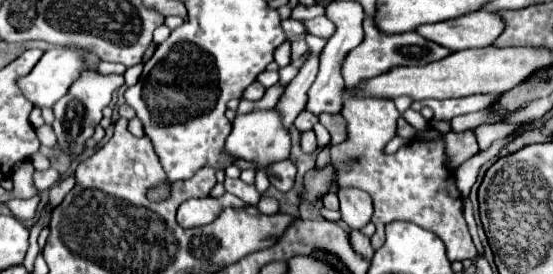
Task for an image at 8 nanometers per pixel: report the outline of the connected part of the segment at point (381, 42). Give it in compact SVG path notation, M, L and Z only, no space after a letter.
M365 17L365 39L359 47L355 47L347 59L343 61L343 77L347 83L349 91L355 91L363 79L373 79L375 75L381 75L383 71L389 71L391 67L401 67L401 65L423 65L423 63L433 63L435 59L443 59L451 55L453 51L437 45L419 33L405 33L405 35L385 35L375 29L371 17Z

